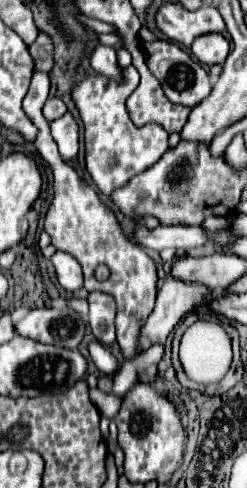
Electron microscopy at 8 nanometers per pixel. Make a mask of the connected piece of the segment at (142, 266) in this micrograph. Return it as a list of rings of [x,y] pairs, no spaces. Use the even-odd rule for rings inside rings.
[[[36,72],[30,84],[30,90],[24,98],[24,112],[28,114],[32,124],[38,128],[34,146],[40,152],[40,156],[52,166],[52,172],[54,172],[54,200],[44,218],[44,230],[50,234],[52,244],[58,250],[72,254],[82,264],[84,288],[88,292],[100,290],[100,292],[114,296],[116,306],[118,306],[118,314],[116,314],[118,346],[122,350],[122,356],[126,360],[132,360],[142,354],[140,328],[144,326],[144,320],[150,316],[154,308],[156,280],[158,280],[156,264],[142,248],[134,246],[126,238],[116,216],[100,200],[98,192],[90,184],[86,184],[70,164],[62,160],[58,146],[50,136],[50,122],[42,114],[44,100],[48,98],[48,88],[50,88],[48,72]],[[98,264],[106,264],[110,268],[110,278],[106,282],[96,282],[94,278],[94,270]]]

